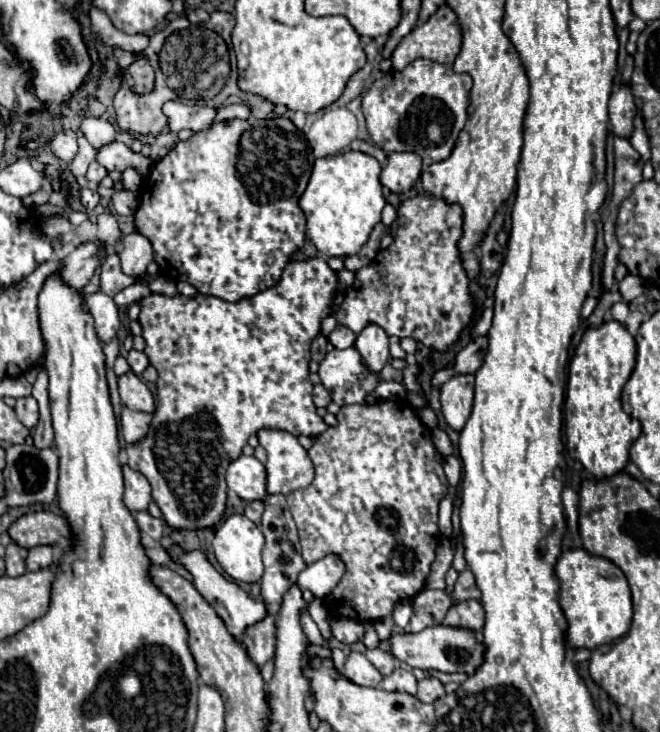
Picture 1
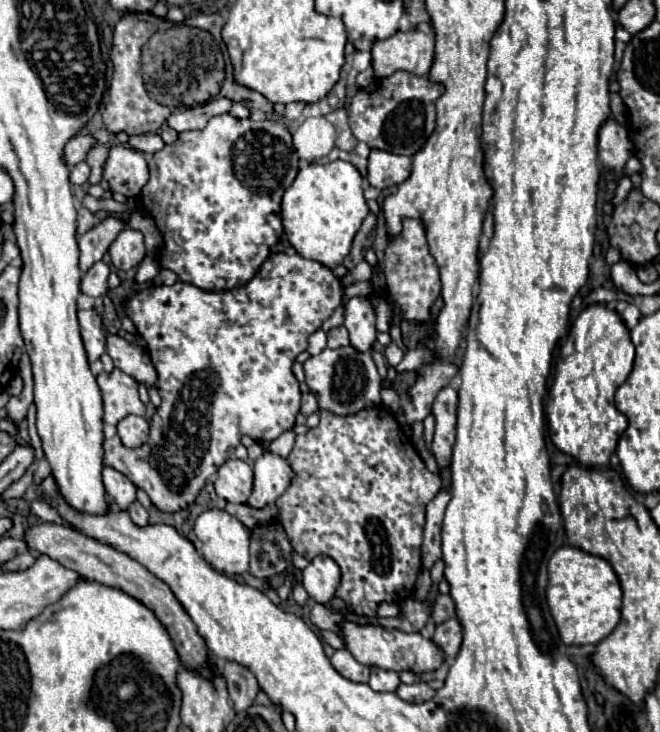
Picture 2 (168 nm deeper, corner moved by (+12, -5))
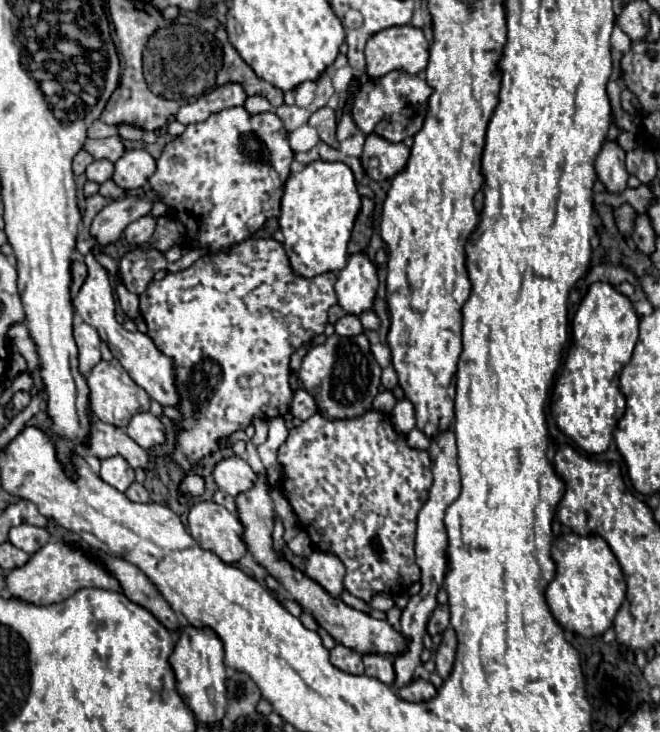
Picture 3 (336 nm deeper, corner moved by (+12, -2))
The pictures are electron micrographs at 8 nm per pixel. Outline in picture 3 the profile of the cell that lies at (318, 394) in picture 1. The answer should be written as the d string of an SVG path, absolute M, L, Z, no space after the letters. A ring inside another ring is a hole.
M298 389L298 391L294 393L292 403L290 403L290 415L304 421L304 419L312 417L314 413L318 413L318 407L316 407L312 395L308 395L304 389Z

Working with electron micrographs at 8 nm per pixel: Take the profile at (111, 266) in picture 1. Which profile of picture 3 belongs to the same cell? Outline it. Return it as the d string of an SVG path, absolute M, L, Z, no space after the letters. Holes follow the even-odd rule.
M72 261L70 269L72 269L72 287L70 287L70 297L73 299L74 295L78 293L78 289L82 287L84 279L86 279L86 265L84 265L84 261Z

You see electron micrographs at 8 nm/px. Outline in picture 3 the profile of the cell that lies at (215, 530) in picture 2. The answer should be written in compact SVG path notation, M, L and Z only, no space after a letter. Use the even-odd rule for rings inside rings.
M214 501L190 507L188 529L202 549L214 551L224 563L236 563L246 553L238 517Z

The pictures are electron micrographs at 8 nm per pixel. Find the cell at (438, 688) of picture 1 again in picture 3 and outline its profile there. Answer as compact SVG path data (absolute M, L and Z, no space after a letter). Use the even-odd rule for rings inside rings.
M414 679L410 685L402 687L396 691L396 695L404 701L412 701L412 703L418 703L418 701L428 701L436 695L436 687L430 683L430 681L424 681L424 679Z

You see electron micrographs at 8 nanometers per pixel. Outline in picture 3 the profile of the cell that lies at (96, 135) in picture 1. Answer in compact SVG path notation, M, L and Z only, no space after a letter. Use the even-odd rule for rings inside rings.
M100 159L100 161L94 161L92 165L88 165L86 177L88 177L88 181L94 181L100 185L100 183L112 179L112 171L114 171L114 163Z

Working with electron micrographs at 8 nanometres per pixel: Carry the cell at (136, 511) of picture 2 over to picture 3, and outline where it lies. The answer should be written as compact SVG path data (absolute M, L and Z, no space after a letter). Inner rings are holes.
M134 481L134 483L128 487L126 497L128 497L128 499L132 499L132 501L138 501L138 503L148 503L148 501L150 501L148 491L146 491L146 489L144 489L144 485L142 485L142 483L138 483L138 481Z

